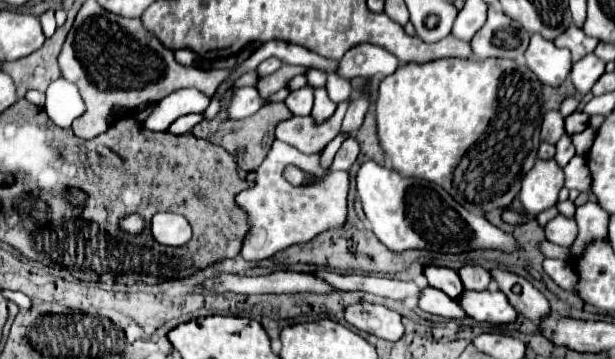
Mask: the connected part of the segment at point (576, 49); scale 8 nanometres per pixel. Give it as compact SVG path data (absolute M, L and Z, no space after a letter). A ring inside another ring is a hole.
M570 24L568 30L566 30L562 36L558 36L558 38L554 40L554 44L556 44L558 48L568 48L568 50L572 52L572 60L578 62L578 60L584 58L586 54L594 52L598 40L586 36L584 30L580 30L578 26Z

